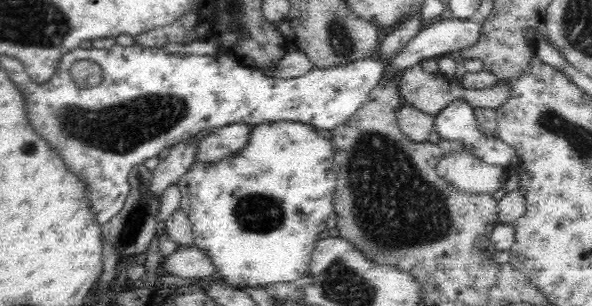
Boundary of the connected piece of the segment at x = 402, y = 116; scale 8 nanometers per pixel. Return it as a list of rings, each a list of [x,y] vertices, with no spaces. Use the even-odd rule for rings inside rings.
[[[406,104],[395,111],[395,117],[401,132],[415,143],[427,142],[429,133],[434,126],[434,116],[419,111],[416,107]]]

